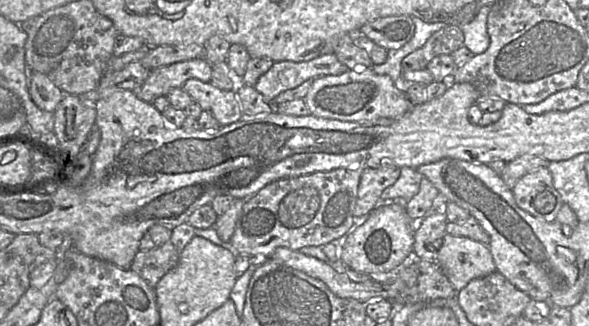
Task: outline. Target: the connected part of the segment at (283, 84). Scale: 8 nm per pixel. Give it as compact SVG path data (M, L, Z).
M334 53L302 62L277 61L260 76L254 87L268 102L273 103L281 92L293 89L307 80L325 75L339 75L346 70L349 69Z

